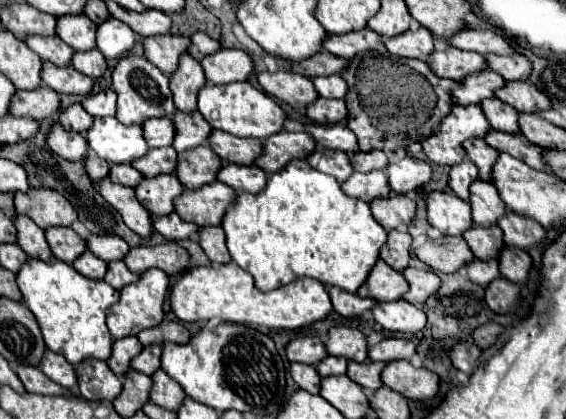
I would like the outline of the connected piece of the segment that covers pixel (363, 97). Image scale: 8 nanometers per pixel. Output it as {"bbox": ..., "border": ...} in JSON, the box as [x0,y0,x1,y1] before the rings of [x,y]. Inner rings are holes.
{"bbox":[343,52,457,152],"border":[[[365,52],[351,58],[343,78],[349,86],[345,96],[347,126],[355,132],[357,144],[363,152],[373,148],[391,150],[405,146],[411,140],[421,142],[431,134],[435,124],[449,114],[451,90],[457,86],[453,80],[437,78],[421,60],[381,56],[375,52]]]}

